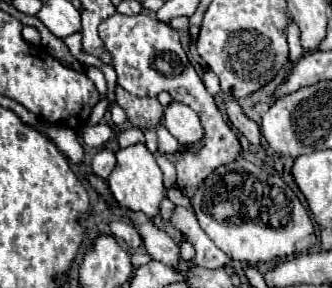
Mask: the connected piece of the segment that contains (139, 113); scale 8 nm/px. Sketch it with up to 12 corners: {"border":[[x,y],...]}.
{"border":[[115,87],[115,101],[127,121],[153,129],[163,117],[155,97],[133,97]]}

